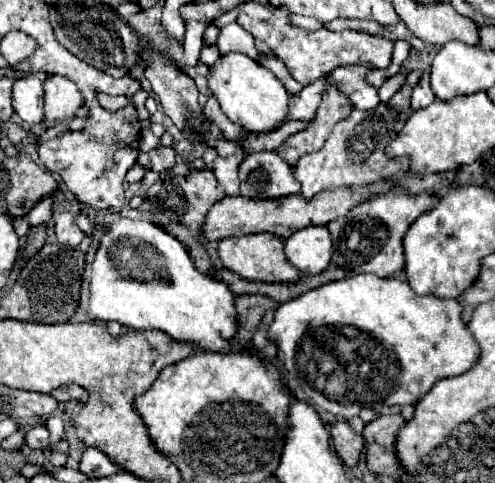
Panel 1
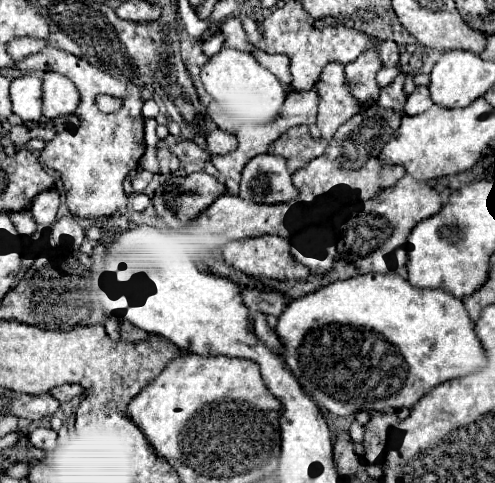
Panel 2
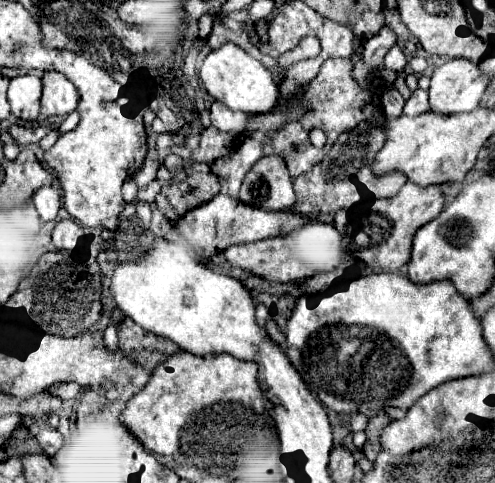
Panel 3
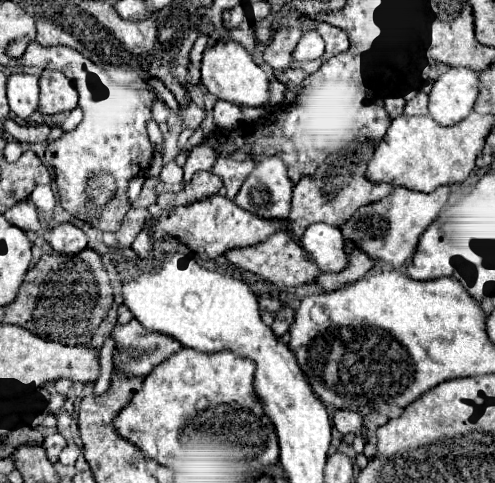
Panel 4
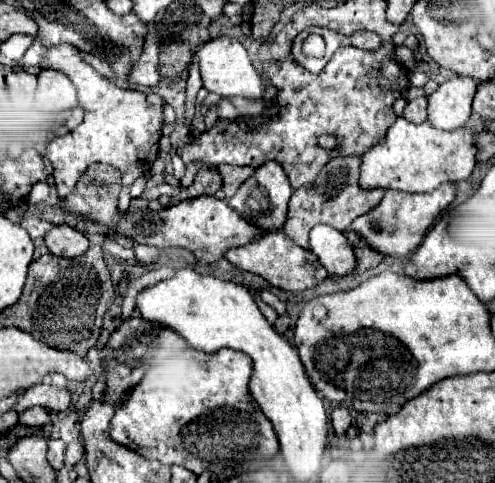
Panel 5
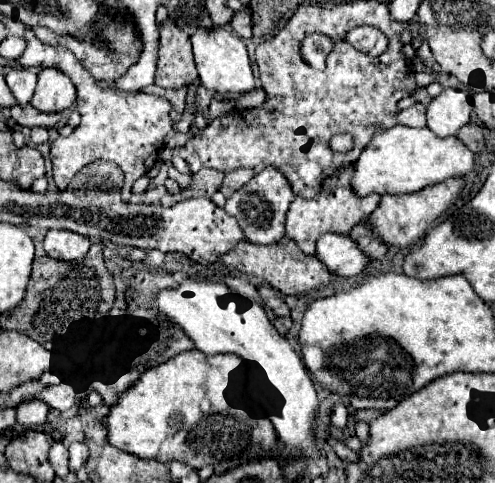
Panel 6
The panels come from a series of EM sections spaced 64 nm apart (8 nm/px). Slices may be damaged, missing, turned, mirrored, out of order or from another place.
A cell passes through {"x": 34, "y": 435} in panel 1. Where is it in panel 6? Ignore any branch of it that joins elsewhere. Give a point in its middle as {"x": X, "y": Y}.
{"x": 58, "y": 457}

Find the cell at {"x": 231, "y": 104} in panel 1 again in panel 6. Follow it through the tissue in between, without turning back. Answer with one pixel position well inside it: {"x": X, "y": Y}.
{"x": 222, "y": 59}

